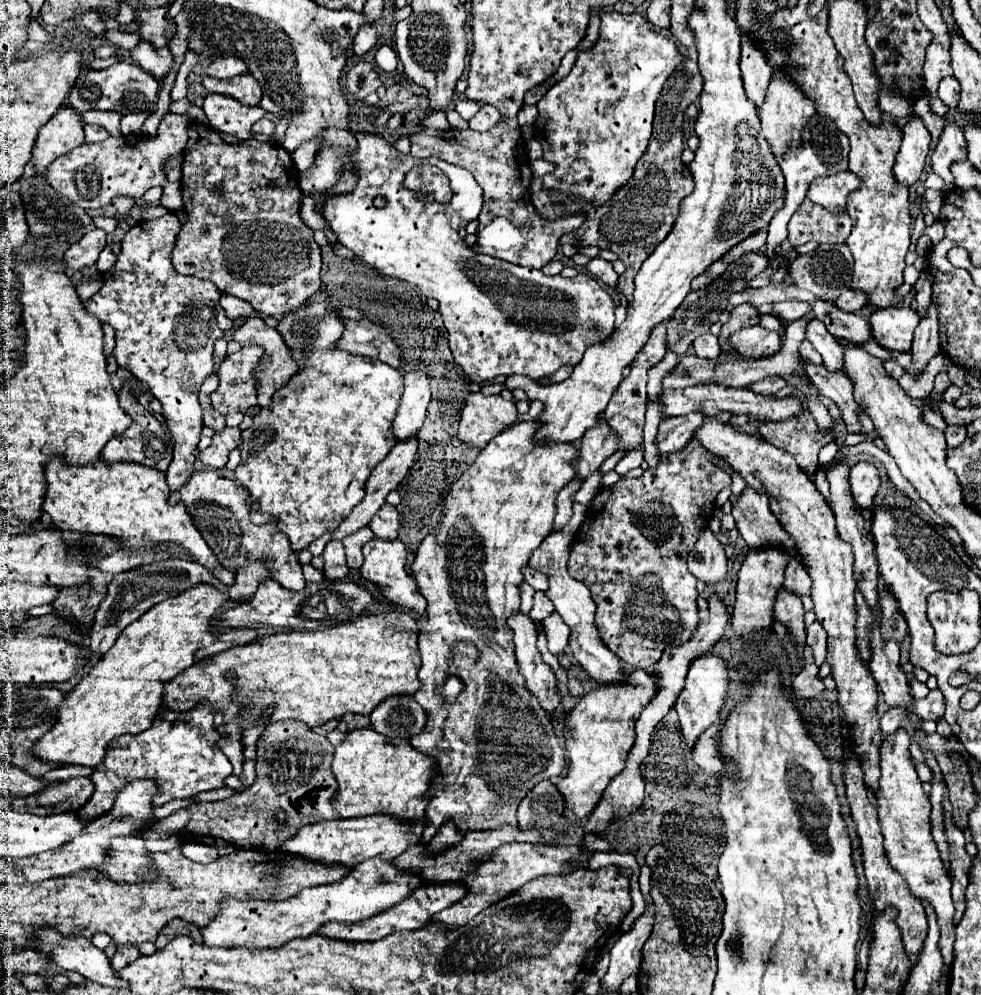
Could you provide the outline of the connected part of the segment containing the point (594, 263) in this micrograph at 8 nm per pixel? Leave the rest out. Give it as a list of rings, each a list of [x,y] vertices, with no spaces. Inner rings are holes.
[[[593,258],[589,264],[587,264],[587,270],[601,282],[605,282],[607,286],[615,288],[617,286],[617,272],[613,270],[611,262],[607,260],[601,260],[601,258]]]

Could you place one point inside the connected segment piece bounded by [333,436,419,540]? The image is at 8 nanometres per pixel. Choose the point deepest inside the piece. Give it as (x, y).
(386, 476)

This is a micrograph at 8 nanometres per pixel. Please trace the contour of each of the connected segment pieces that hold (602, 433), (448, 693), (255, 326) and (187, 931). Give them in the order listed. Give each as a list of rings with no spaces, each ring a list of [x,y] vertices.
[[[605,418],[597,422],[581,438],[581,458],[577,460],[577,476],[587,478],[595,472],[605,458],[609,458],[619,448],[619,434],[607,424]]]
[[[449,676],[443,684],[443,690],[441,690],[441,696],[445,702],[453,702],[461,692],[463,692],[463,682],[459,682],[457,676]]]
[[[251,316],[233,332],[233,340],[239,342],[241,346],[259,346],[259,348],[263,348],[263,356],[255,366],[255,388],[257,388],[259,406],[271,404],[273,392],[279,390],[281,386],[285,386],[289,382],[289,378],[297,372],[297,364],[291,360],[289,348],[285,346],[281,334],[275,328],[269,328],[259,316]]]
[[[175,918],[175,920],[171,920],[161,932],[159,932],[159,938],[155,940],[155,946],[157,948],[165,948],[175,936],[191,936],[195,942],[203,942],[203,936],[201,936],[201,930],[199,930],[199,926],[195,926],[195,924],[191,924],[191,922],[185,922],[185,920],[181,920],[181,918]]]

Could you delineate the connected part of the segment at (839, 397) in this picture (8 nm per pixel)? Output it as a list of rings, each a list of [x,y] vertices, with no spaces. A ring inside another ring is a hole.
[[[803,358],[801,364],[805,374],[811,378],[811,382],[819,388],[819,392],[829,396],[839,406],[847,432],[851,434],[861,432],[861,424],[857,422],[859,406],[855,406],[855,400],[851,398],[851,380],[841,370],[829,372],[823,364],[811,364]]]

